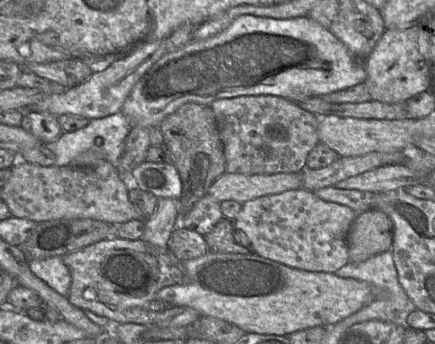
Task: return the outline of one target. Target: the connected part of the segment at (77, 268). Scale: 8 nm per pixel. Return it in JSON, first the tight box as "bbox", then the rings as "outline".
{"bbox":[63,236,186,324],"outline":[[[116,236],[70,252],[63,259],[72,277],[67,295],[71,304],[119,323],[155,324],[156,317],[167,307],[156,300],[157,293],[186,281],[182,262],[169,248],[157,248],[143,239]]]}

